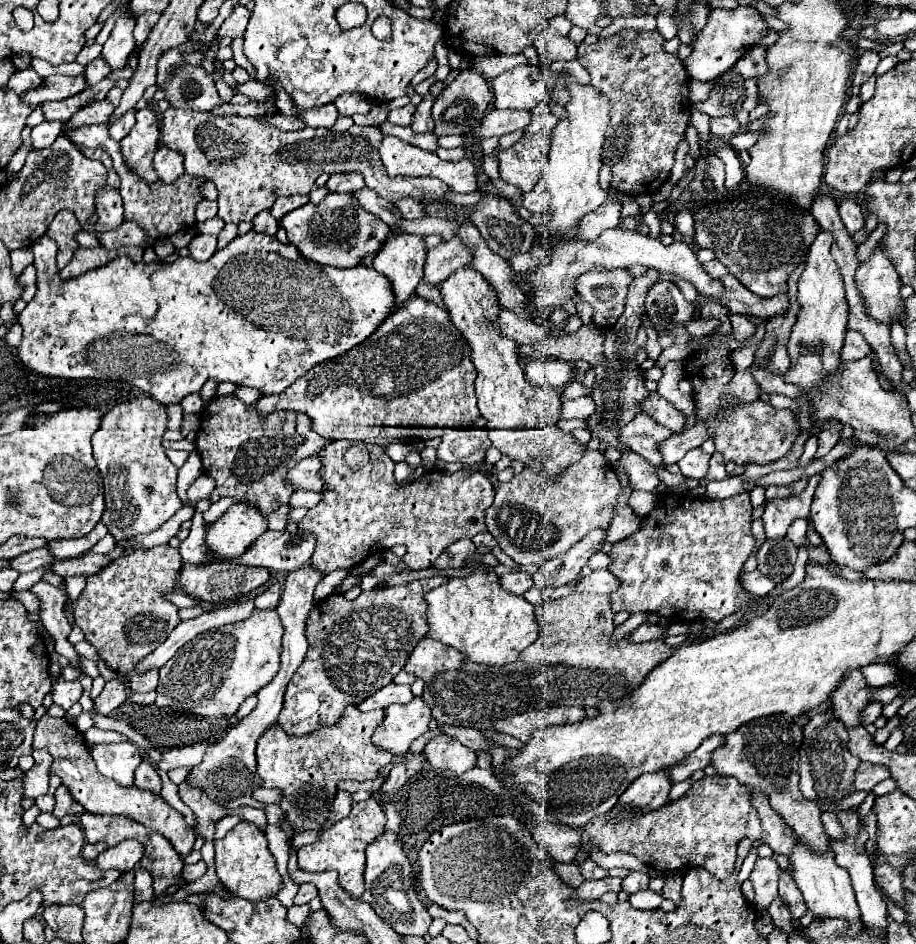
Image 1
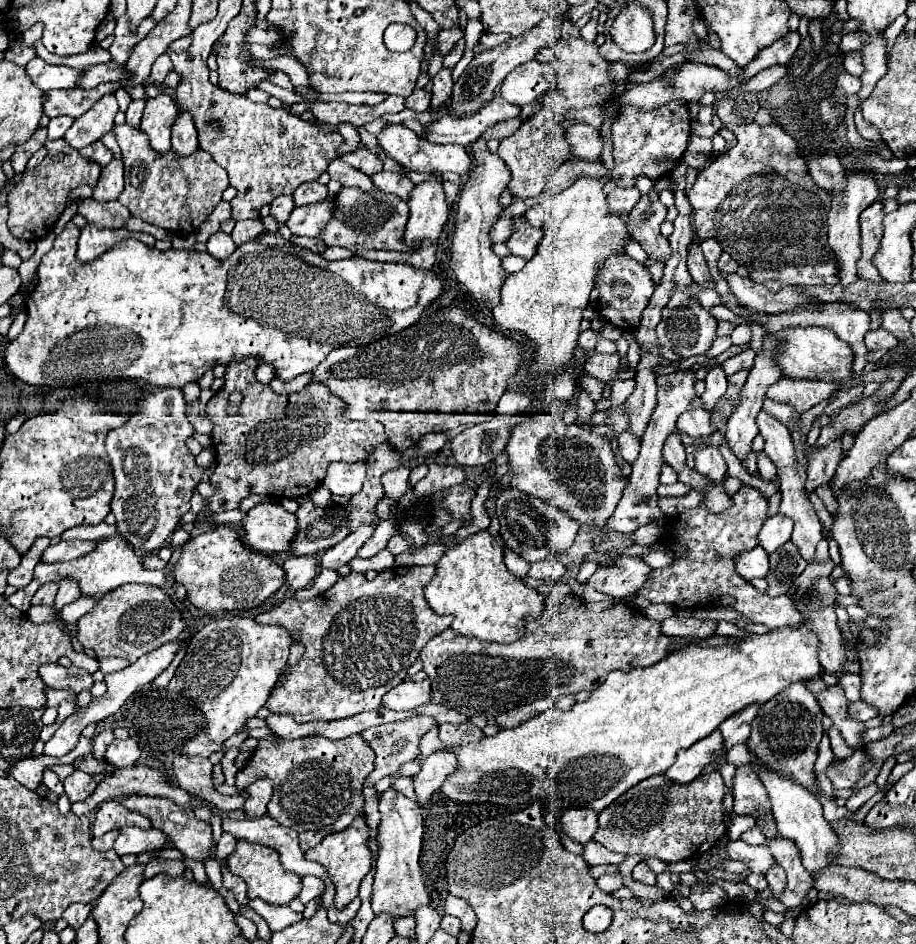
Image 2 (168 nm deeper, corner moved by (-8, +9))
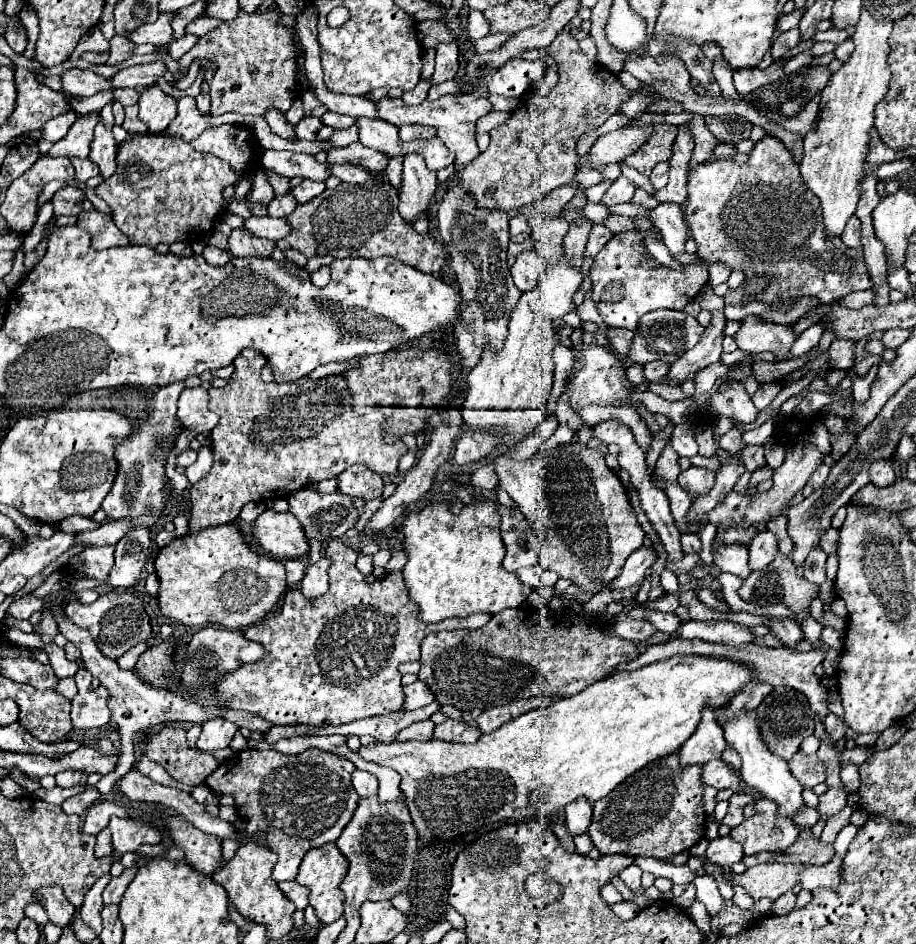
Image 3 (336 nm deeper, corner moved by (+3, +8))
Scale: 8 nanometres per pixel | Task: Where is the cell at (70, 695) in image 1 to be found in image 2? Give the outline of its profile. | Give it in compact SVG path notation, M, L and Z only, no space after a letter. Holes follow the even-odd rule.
M42 665L38 669L40 679L52 687L52 689L68 689L72 693L80 693L84 689L92 687L92 675L88 671L82 671L78 667L62 667L62 665Z

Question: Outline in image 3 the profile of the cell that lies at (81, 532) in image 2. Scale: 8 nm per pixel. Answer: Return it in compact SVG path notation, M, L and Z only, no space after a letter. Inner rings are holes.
M73 516L73 518L67 518L65 522L59 524L59 530L65 530L65 532L83 532L83 530L95 530L99 528L97 522L93 522L91 518L83 518L83 516Z

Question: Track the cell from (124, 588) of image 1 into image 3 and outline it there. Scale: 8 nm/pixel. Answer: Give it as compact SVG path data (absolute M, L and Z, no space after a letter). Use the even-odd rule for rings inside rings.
M125 590L105 592L89 606L73 600L73 602L67 604L65 614L73 624L89 630L95 644L97 644L97 648L107 658L113 658L113 660L123 656L129 648L133 648L133 646L137 646L141 642L147 642L151 638L151 624L149 624L149 616L147 616L147 612L143 608L141 598L131 594L131 592L125 592Z

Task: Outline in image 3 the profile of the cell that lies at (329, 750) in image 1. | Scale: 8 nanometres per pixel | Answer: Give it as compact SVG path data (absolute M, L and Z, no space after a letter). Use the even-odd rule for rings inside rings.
M307 748L307 752L301 754L281 754L277 750L253 750L253 752L243 750L233 754L229 760L221 762L219 768L207 778L207 786L215 794L235 796L235 806L239 810L239 816L247 820L243 836L249 836L257 830L267 832L267 844L279 856L273 870L273 878L277 882L283 882L283 880L295 880L297 868L309 848L335 842L343 832L343 828L349 824L359 802L359 794L351 784L353 772L355 764L349 762L345 756L339 756L335 752L325 752L319 748L317 750Z

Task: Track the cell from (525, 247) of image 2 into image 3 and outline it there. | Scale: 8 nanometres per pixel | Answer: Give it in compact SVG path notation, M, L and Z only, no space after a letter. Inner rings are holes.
M523 250L517 254L515 264L511 266L511 276L515 286L525 292L539 284L543 274L543 258L535 250Z

